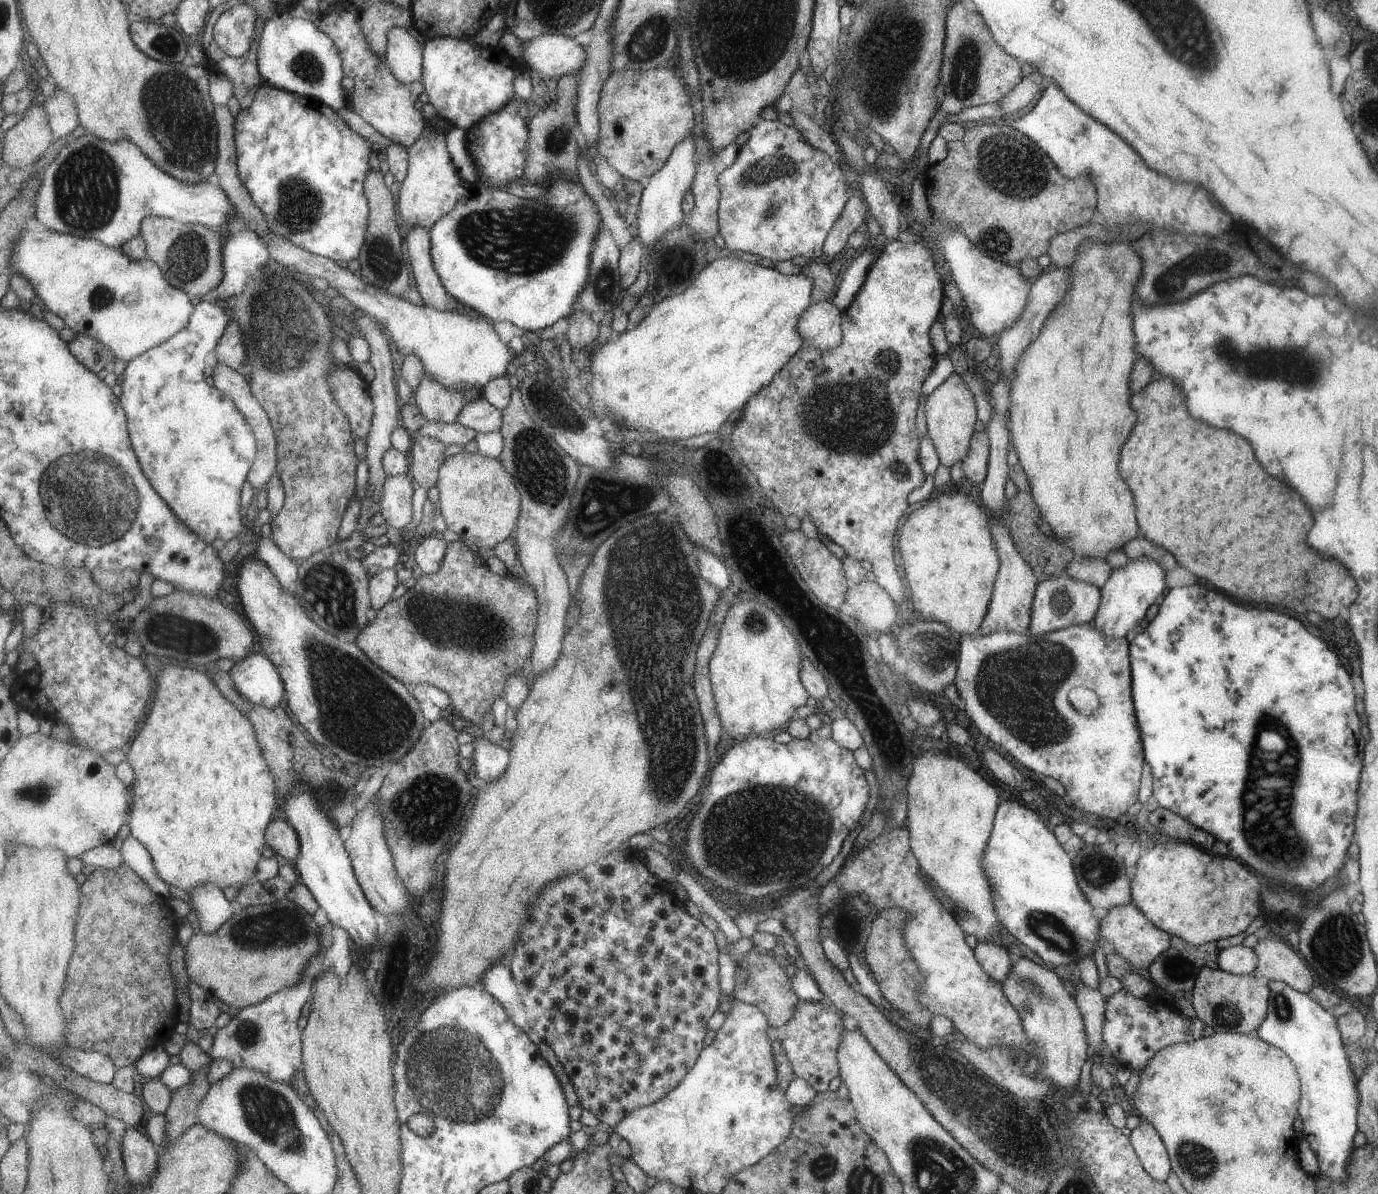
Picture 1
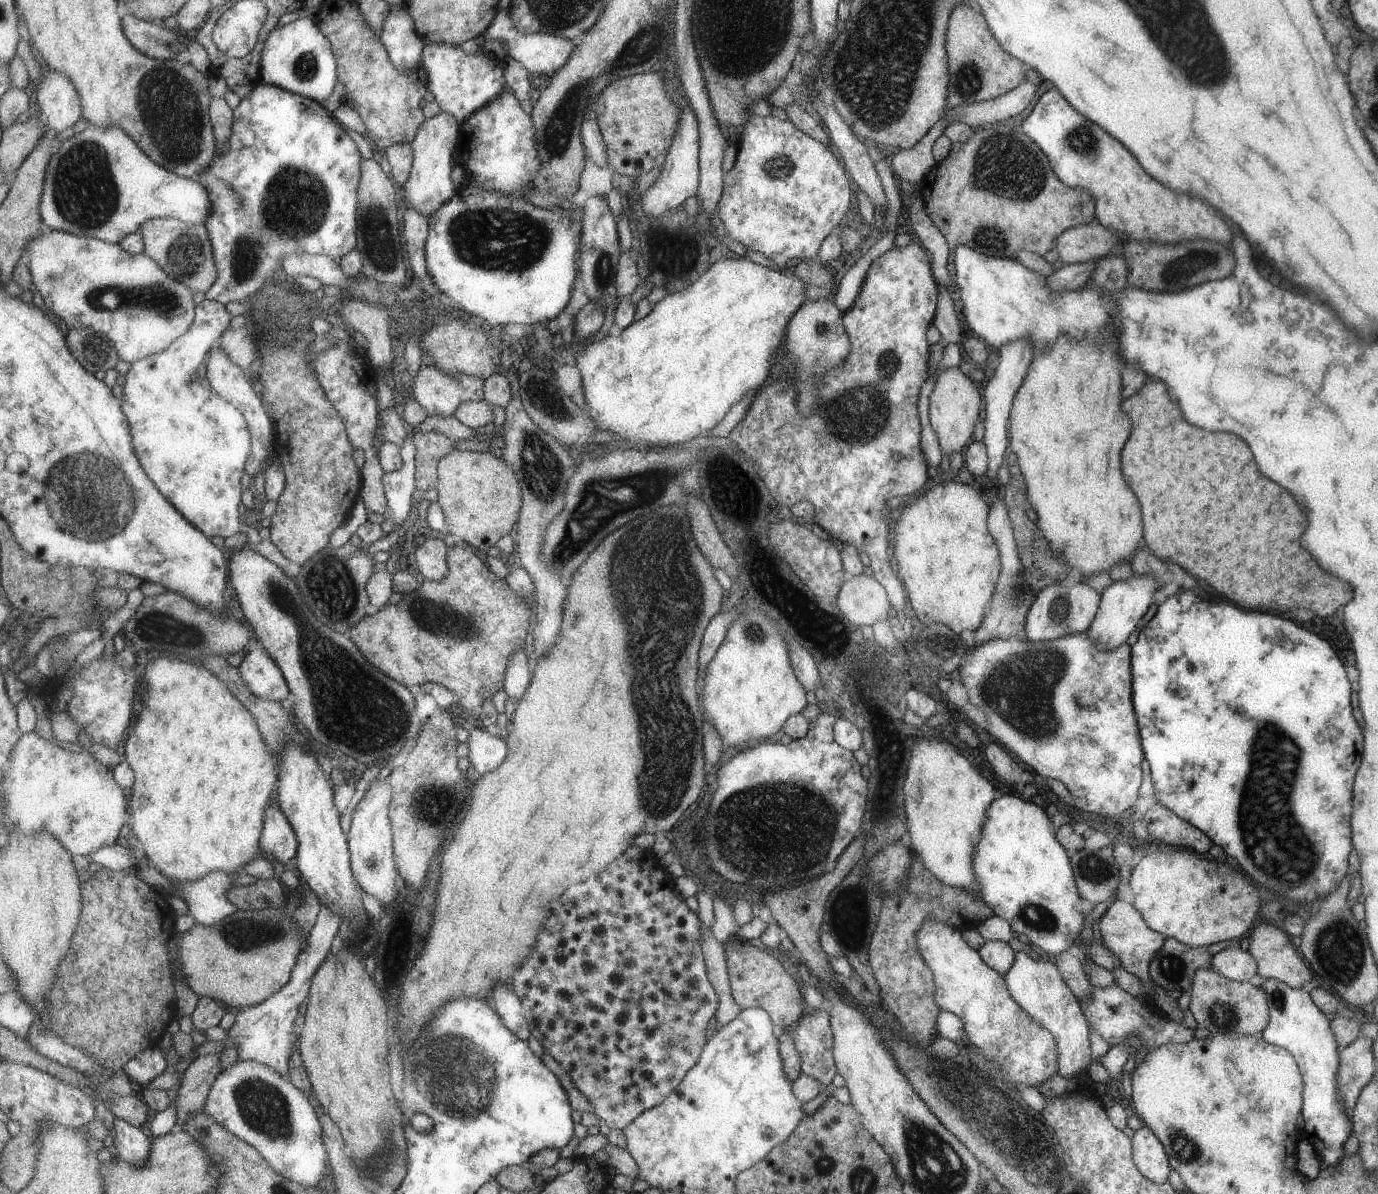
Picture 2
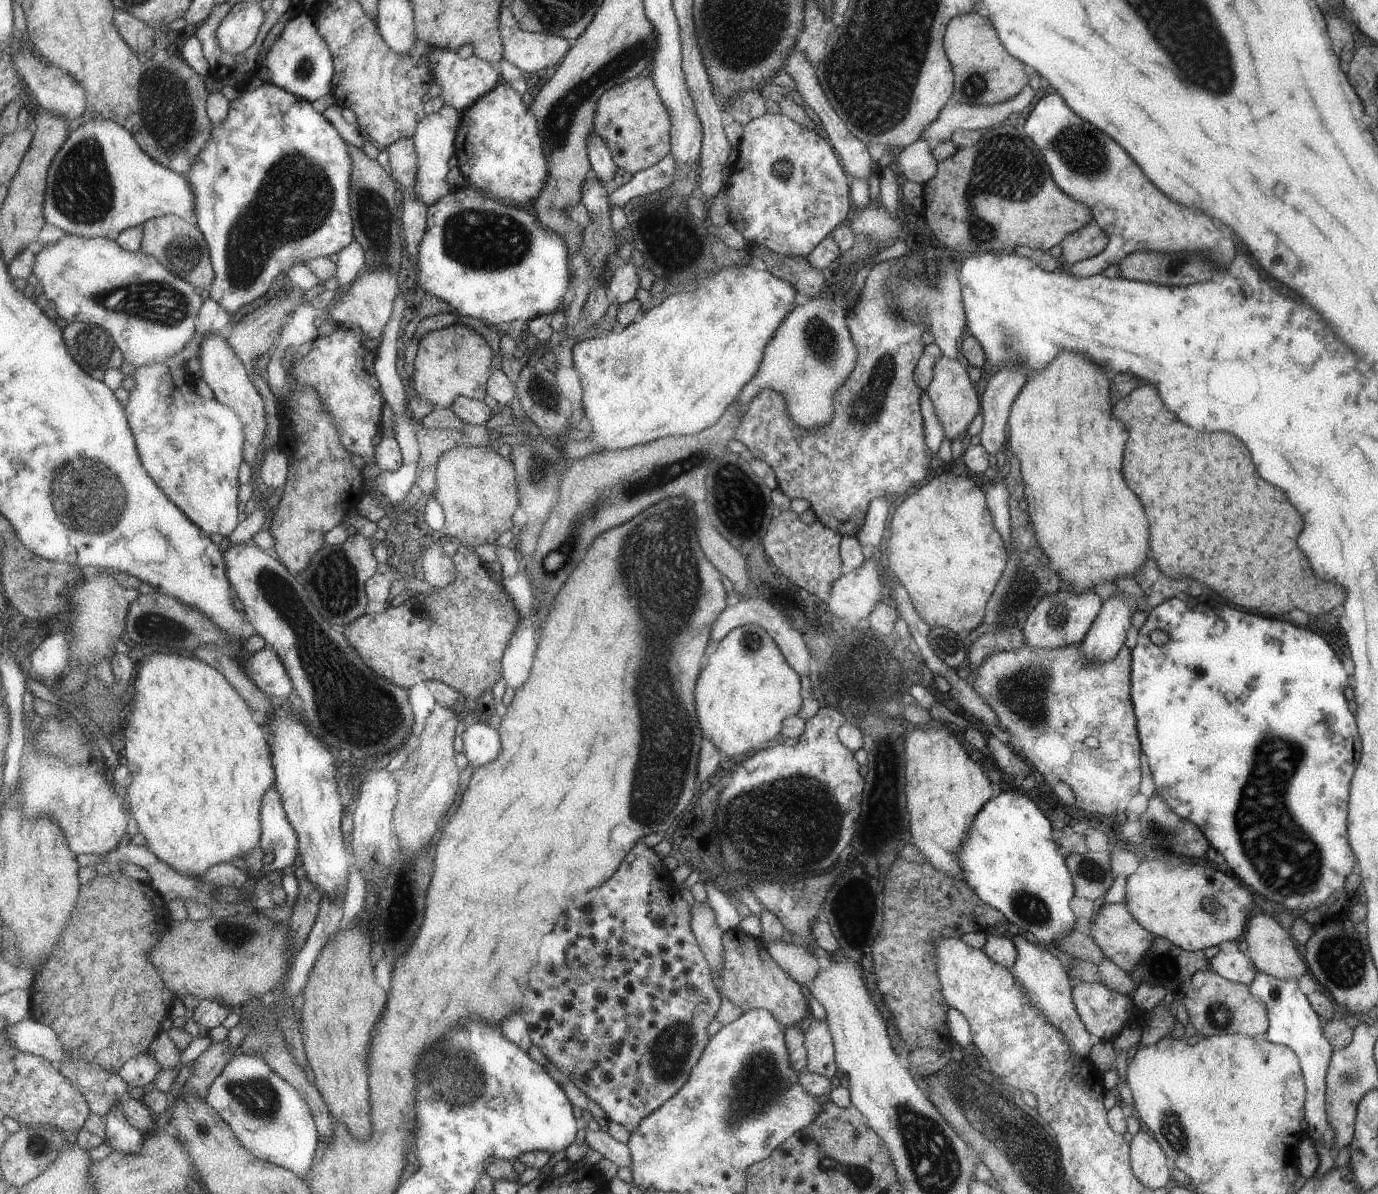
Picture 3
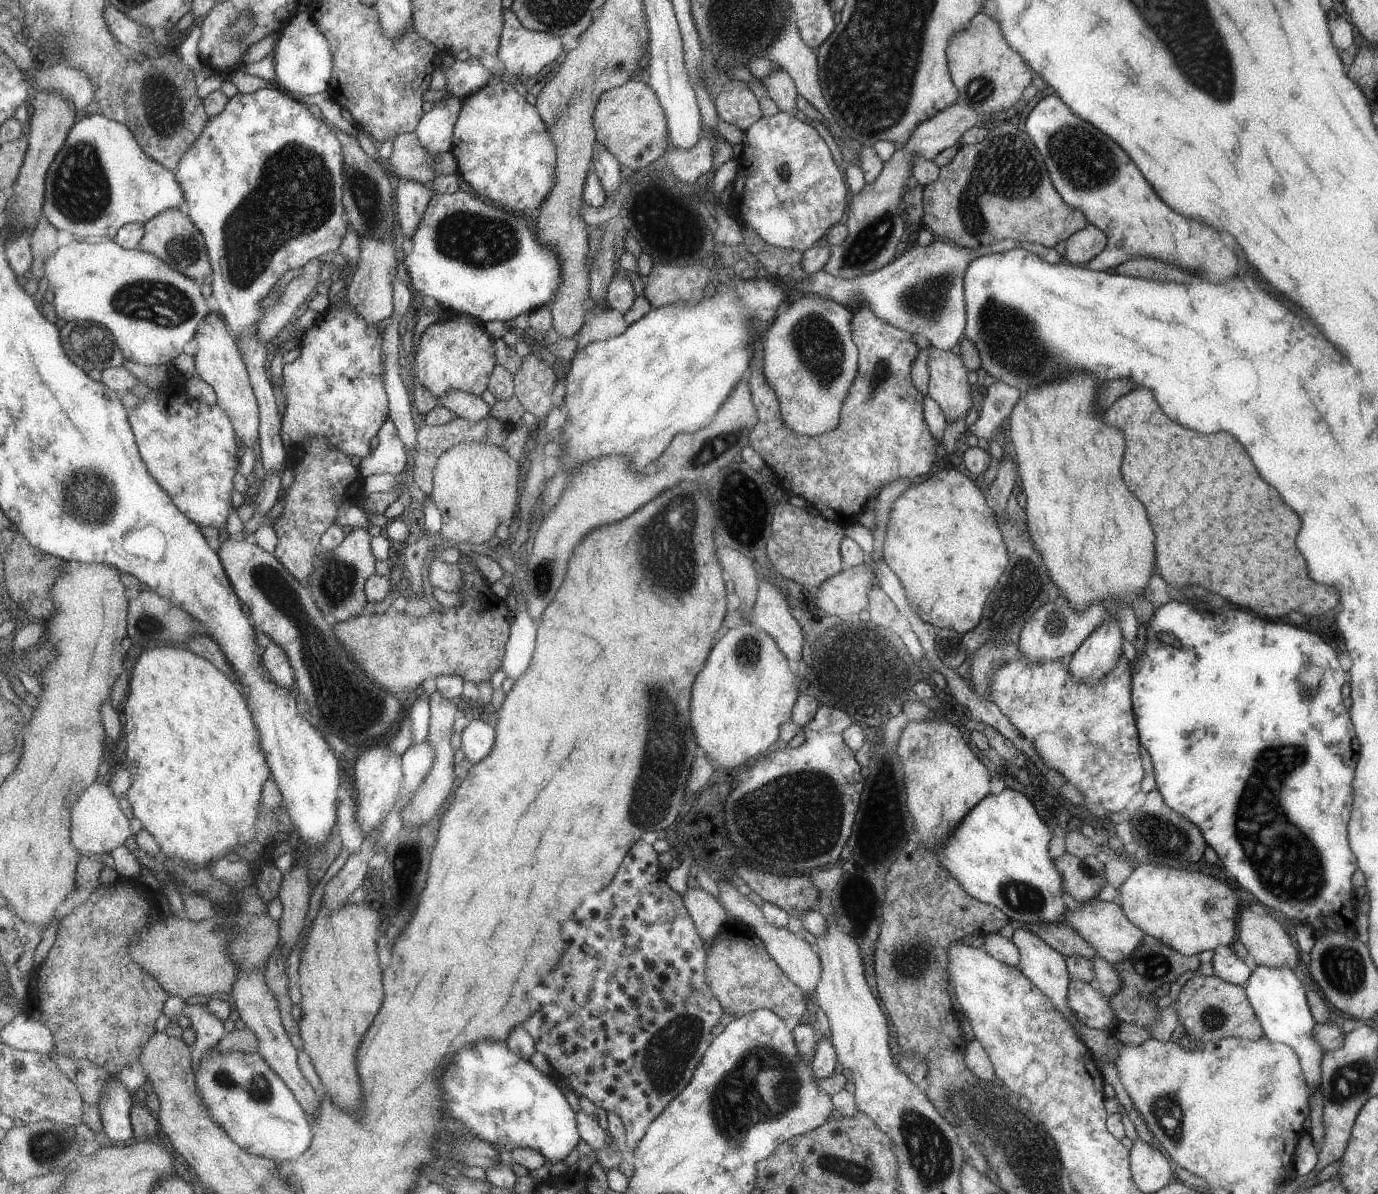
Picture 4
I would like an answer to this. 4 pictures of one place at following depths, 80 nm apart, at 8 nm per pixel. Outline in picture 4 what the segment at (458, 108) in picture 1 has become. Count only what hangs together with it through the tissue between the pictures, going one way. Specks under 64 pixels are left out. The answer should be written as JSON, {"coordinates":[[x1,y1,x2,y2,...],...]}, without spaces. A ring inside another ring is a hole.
{"coordinates":[[470,56,466,61,456,59,455,64,448,69,444,64,440,69,445,74,445,92,449,97,457,97,461,102,465,102,468,96,476,94,482,88,488,86,489,78,496,74,485,68,481,60]]}

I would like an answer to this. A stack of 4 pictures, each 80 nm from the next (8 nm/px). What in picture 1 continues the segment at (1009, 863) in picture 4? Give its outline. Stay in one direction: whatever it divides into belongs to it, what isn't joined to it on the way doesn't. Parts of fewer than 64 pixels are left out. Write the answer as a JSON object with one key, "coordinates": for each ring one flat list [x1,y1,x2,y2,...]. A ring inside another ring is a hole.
{"coordinates":[[1003,800,996,808,982,860,1000,924,1017,943,1025,944,1053,968,1075,963,1085,953,1092,954,1098,930,1091,906,1075,884,1072,862,1055,837,1033,810]]}

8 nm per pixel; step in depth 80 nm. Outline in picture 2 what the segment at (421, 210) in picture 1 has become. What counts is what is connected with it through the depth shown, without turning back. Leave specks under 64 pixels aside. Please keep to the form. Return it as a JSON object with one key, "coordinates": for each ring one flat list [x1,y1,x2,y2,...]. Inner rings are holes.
{"coordinates":[[441,110,438,115,425,119,417,131,416,139,411,142,414,152,414,163,407,184,405,184,405,199,408,207,417,209,427,218,434,215,445,203,456,194,464,191,457,188,452,177,458,160,455,158,456,142,460,134,460,122,450,112]]}

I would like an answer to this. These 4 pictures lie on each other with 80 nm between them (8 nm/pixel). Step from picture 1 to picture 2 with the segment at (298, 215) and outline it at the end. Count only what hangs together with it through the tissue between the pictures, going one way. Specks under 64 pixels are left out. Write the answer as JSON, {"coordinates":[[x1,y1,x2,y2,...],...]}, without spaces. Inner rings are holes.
{"coordinates":[[265,82,258,83,252,90,250,97,242,99,241,104,234,108,234,123,232,135,228,138,228,147,222,153,216,149,213,162,197,177,201,184,212,194,212,211,210,217,204,220,212,238,216,265,219,276,216,283,205,293,207,299,216,299,220,303,243,302,257,297,269,282,273,281,273,274,282,268,284,260,298,253,312,255,329,255,339,258,351,252,358,243,359,212,358,186,361,180,361,165,363,158,353,142,353,137,344,129,344,126,329,112,319,106,316,100,295,94,281,87]]}

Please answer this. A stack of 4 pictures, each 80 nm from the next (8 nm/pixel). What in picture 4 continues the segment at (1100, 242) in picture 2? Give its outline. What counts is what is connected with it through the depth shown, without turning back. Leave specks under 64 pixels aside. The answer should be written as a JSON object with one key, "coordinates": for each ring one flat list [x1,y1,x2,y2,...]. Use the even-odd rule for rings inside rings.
{"coordinates":[[1087,222,1080,231,1075,231,1068,236,1063,243,1062,255,1070,265,1084,266,1086,262,1103,251,1105,245,1105,233]]}

